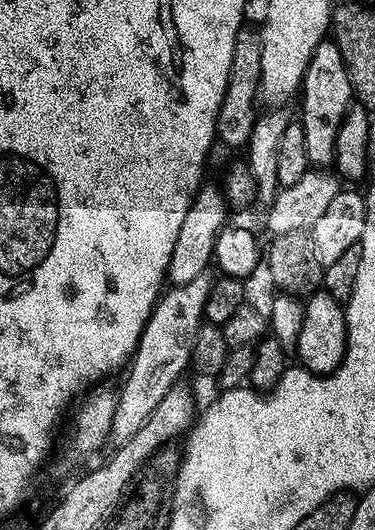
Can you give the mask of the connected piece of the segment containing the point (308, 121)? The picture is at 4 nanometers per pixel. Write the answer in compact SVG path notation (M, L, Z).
M333 39L322 40L316 46L306 67L306 73L302 75L301 96L300 123L304 130L304 150L315 169L329 169L334 163L336 154L336 130L340 130L340 122L344 122L344 114L355 99L352 82L348 78L348 70L344 66L344 58Z

